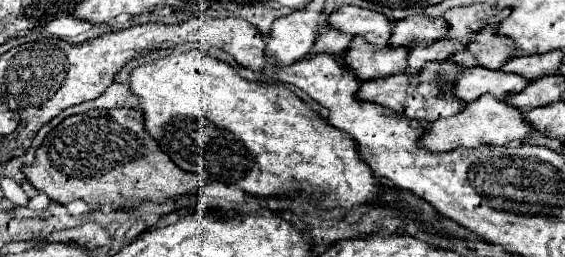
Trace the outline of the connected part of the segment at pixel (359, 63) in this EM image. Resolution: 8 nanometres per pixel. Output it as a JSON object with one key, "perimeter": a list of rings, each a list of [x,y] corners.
{"perimeter":[[[356,36],[346,52],[346,64],[360,80],[374,80],[390,74],[398,74],[406,70],[406,56],[410,48],[374,48],[372,44],[366,44],[360,36]]]}

